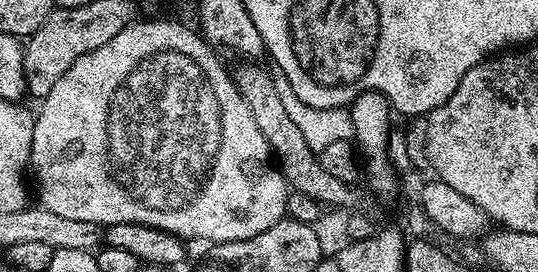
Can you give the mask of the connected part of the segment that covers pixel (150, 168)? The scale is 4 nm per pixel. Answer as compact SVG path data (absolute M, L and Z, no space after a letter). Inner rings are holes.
M148 20L145 24L135 22L111 38L104 46L78 58L72 66L54 83L53 88L43 99L35 113L34 142L32 143L31 171L36 171L36 188L40 191L39 207L59 214L61 218L74 218L81 222L107 224L136 224L140 228L157 228L178 236L185 242L208 240L212 244L234 242L254 238L262 230L270 230L279 220L285 219L287 200L290 193L288 184L275 160L270 158L266 138L254 123L254 114L246 106L246 98L232 81L232 73L219 60L217 49L213 48L199 31L187 28L176 20Z

